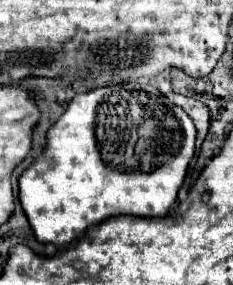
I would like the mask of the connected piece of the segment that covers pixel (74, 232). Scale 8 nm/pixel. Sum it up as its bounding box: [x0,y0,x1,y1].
[19,83,195,245]

